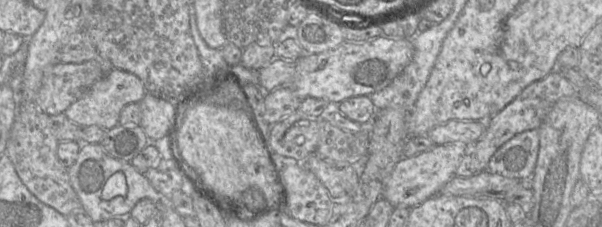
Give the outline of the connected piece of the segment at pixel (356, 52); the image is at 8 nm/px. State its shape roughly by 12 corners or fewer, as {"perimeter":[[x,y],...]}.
{"perimeter":[[410,39],[344,41],[296,64],[302,99],[339,104],[388,86]]}

